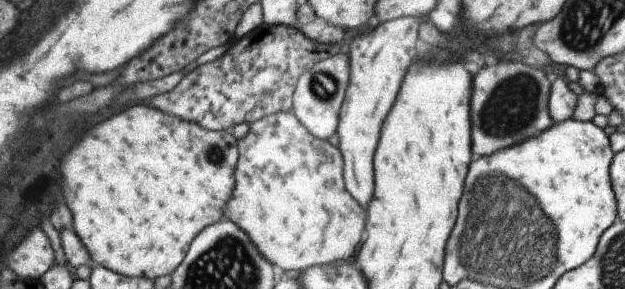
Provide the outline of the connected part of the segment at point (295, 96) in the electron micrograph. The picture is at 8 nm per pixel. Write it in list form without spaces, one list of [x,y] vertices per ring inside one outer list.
[[[340,52],[316,62],[312,68],[304,70],[298,76],[294,92],[292,92],[290,111],[312,136],[320,140],[327,140],[334,134],[349,76],[348,55]]]

